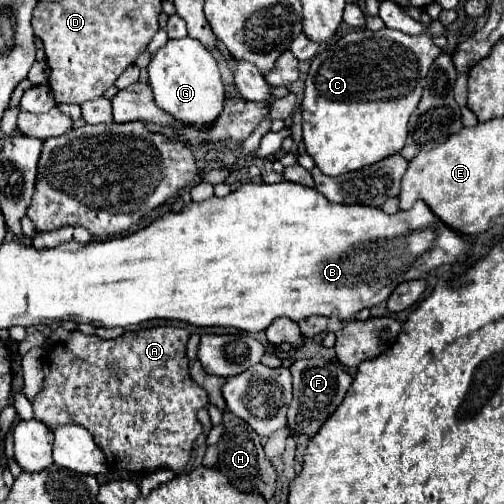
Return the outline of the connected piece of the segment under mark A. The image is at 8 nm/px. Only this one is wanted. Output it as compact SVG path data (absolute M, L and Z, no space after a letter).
M172 326L124 332L116 340L102 340L96 334L86 336L74 330L66 342L54 346L42 358L44 388L32 402L34 418L50 428L56 428L58 424L84 426L104 452L108 466L114 470L150 474L168 468L174 474L180 474L190 460L194 440L204 430L196 418L196 412L208 404L206 390L188 378L188 336L190 334L184 328Z

